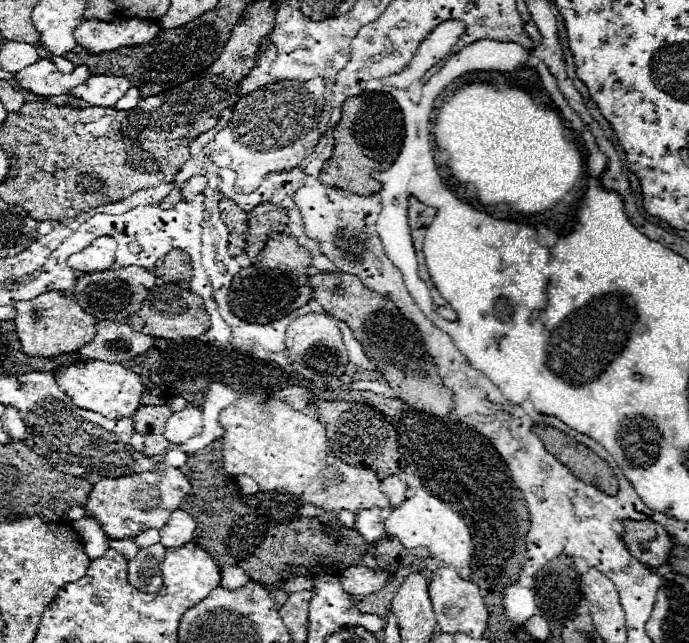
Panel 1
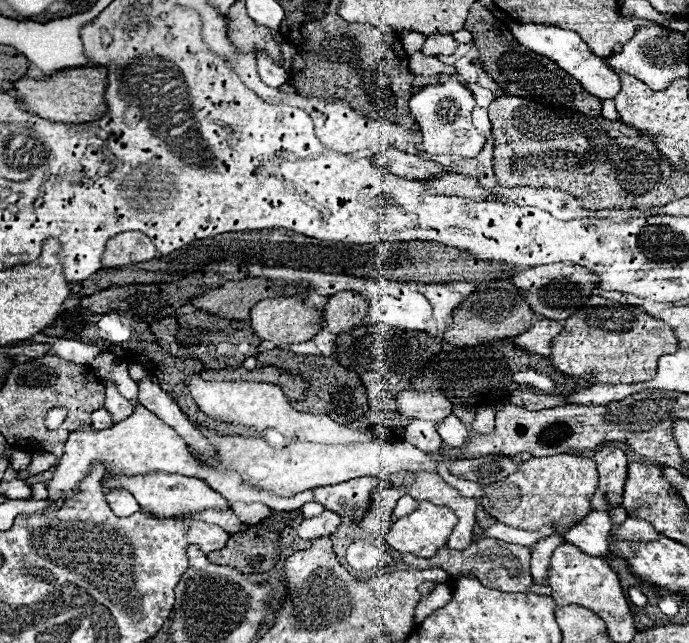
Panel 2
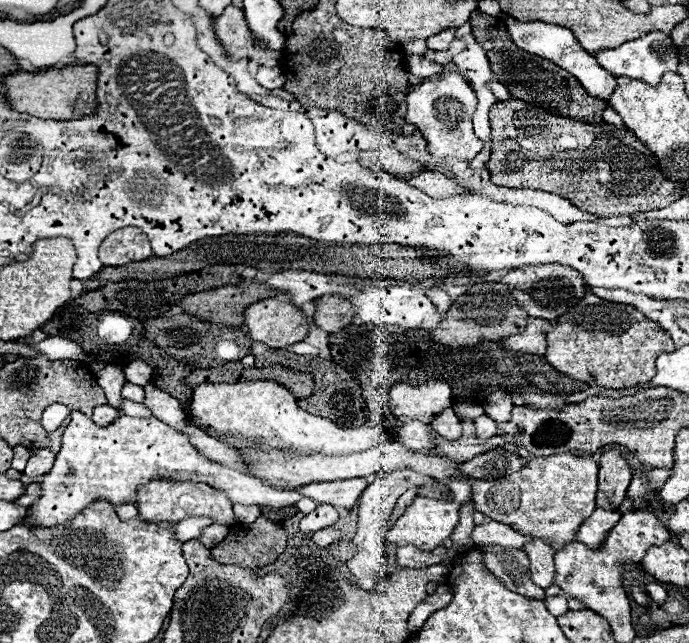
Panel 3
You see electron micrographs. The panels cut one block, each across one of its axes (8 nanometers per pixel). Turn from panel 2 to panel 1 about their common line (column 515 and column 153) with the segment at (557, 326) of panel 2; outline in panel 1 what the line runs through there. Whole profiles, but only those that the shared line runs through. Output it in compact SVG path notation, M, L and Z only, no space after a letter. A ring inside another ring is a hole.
M110 320L96 322L96 338L78 348L80 360L104 360L126 362L144 350L154 346L154 336L134 332L130 324L118 324Z

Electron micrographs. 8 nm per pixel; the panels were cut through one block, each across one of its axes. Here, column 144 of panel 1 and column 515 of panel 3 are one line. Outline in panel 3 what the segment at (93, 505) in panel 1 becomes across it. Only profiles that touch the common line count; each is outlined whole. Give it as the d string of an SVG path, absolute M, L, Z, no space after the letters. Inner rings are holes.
M570 452L554 454L554 456L542 456L542 458L530 458L526 466L522 466L518 472L504 476L494 482L486 480L470 480L472 482L472 502L478 506L478 512L484 516L508 524L510 528L518 530L520 534L552 540L554 550L560 550L566 542L574 540L574 532L582 524L584 518L588 518L594 512L594 500L596 500L596 480L598 480L598 462L594 458L576 456Z

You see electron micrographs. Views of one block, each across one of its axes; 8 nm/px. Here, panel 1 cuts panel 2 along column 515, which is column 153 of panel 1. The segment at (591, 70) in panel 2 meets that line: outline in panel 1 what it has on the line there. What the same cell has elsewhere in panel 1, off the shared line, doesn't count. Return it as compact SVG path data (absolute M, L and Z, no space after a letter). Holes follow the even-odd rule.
M116 18L114 22L84 20L76 30L74 38L84 44L90 52L108 52L118 46L146 44L160 32L160 26L152 20L142 18Z

